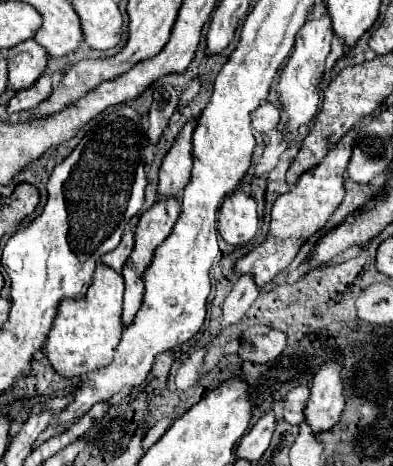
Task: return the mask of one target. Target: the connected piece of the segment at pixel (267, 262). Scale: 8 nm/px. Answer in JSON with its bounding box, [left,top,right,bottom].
[233,130,357,286]

